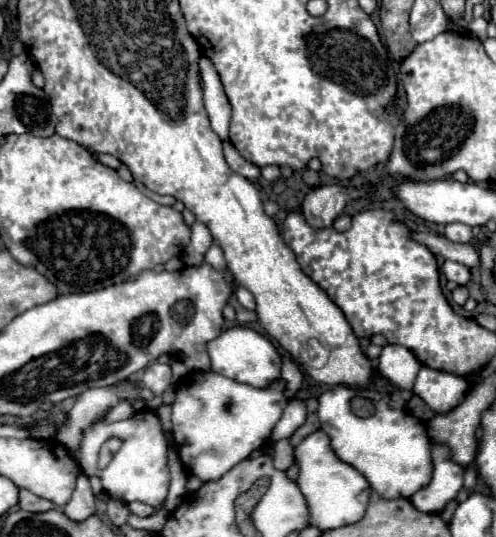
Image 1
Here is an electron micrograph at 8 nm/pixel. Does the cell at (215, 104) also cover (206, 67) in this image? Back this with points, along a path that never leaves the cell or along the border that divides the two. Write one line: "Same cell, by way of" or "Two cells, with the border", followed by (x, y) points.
Same cell, by way of (212, 86)

